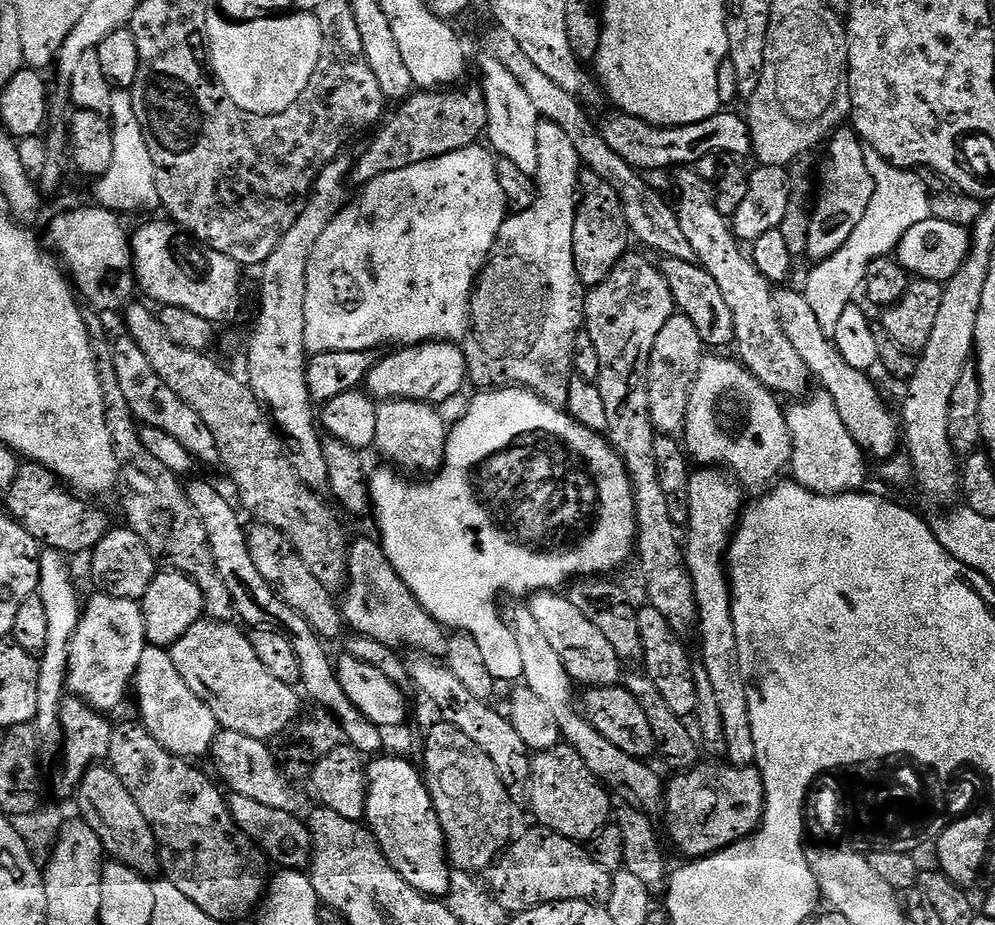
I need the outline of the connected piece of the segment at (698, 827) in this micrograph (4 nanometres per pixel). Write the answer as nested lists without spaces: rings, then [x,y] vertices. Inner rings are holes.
[[[700,762],[695,767],[673,776],[673,780],[669,779],[666,784],[662,812],[668,815],[669,838],[676,843],[678,851],[688,855],[685,857],[703,858],[714,852],[721,852],[759,828],[764,818],[764,779],[759,768],[731,762],[725,764]]]

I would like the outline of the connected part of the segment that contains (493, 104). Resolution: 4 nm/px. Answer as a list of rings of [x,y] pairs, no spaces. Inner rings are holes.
[[[493,55],[485,56],[480,64],[480,72],[484,75],[482,87],[488,111],[486,140],[492,143],[497,157],[514,162],[523,172],[535,177],[538,170],[538,126],[541,116],[530,102],[529,95],[519,85],[518,79],[510,74],[510,70]]]

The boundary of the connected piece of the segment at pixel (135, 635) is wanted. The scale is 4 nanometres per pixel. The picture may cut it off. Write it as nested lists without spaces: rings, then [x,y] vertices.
[[[96,594],[92,601],[83,605],[80,621],[76,627],[76,633],[72,639],[72,645],[68,651],[68,678],[66,681],[66,688],[71,695],[80,696],[88,704],[93,704],[95,708],[100,709],[105,714],[112,714],[112,711],[119,706],[124,700],[124,695],[129,695],[130,689],[133,687],[136,679],[136,671],[138,670],[138,661],[142,659],[142,650],[146,646],[146,626],[144,625],[144,610],[143,607],[135,600],[127,600],[126,598],[118,598],[107,596],[105,594]]]

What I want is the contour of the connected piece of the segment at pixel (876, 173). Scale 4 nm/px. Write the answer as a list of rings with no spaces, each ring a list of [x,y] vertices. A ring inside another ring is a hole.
[[[865,147],[864,153],[866,154],[866,166],[874,178],[874,198],[870,198],[870,206],[866,210],[866,215],[862,217],[862,222],[858,222],[858,226],[854,226],[854,234],[850,234],[846,246],[842,246],[842,250],[835,252],[828,260],[819,261],[815,265],[816,269],[809,274],[808,281],[802,285],[806,302],[810,302],[810,306],[814,306],[814,314],[818,314],[818,322],[821,323],[823,332],[831,336],[835,335],[837,330],[838,318],[842,318],[845,310],[855,301],[852,299],[855,298],[856,292],[858,296],[861,291],[868,264],[874,262],[874,258],[879,256],[893,255],[899,249],[902,238],[911,228],[918,226],[918,222],[933,219],[924,177],[919,171],[894,166],[890,162],[886,162],[886,158],[882,158],[882,154],[878,154],[878,150],[870,147]]]

